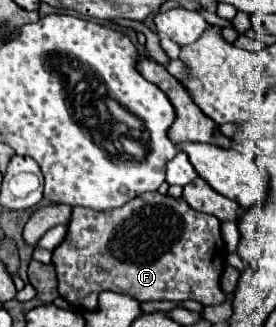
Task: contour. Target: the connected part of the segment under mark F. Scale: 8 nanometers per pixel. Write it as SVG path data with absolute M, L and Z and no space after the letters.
M160 192L142 194L122 208L94 212L72 208L68 234L52 252L58 292L76 310L92 310L102 290L118 290L140 302L148 300L198 300L204 306L226 302L220 276L226 266L226 246L220 236L220 220L202 214L182 198Z

